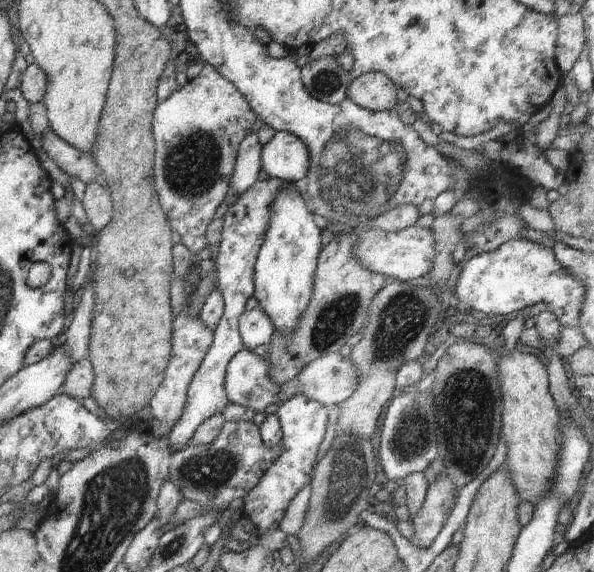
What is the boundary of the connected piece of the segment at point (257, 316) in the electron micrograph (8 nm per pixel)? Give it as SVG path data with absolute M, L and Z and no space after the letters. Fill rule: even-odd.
M252 302L239 317L238 329L243 346L249 350L254 350L263 344L270 344L275 333L269 316L255 302Z

